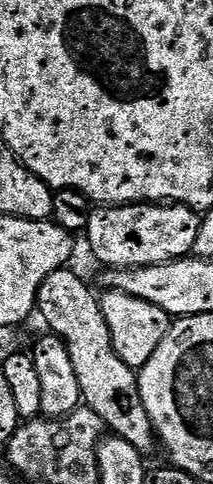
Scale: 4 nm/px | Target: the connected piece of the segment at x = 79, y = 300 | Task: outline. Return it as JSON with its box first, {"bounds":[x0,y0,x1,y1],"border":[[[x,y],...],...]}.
{"bounds":[37,267,156,454],"border":[[[69,267],[61,268],[48,274],[48,278],[44,278],[38,291],[37,315],[39,317],[42,315],[50,323],[49,331],[68,346],[68,354],[72,354],[72,366],[76,370],[76,379],[80,381],[82,404],[92,409],[113,435],[124,438],[124,442],[136,446],[136,450],[150,454],[150,451],[156,448],[156,433],[150,424],[148,410],[144,410],[142,405],[138,372],[126,365],[112,346],[112,334],[108,334],[108,322],[104,322],[104,310],[99,293],[97,291],[94,293],[76,273],[70,271]]]}

